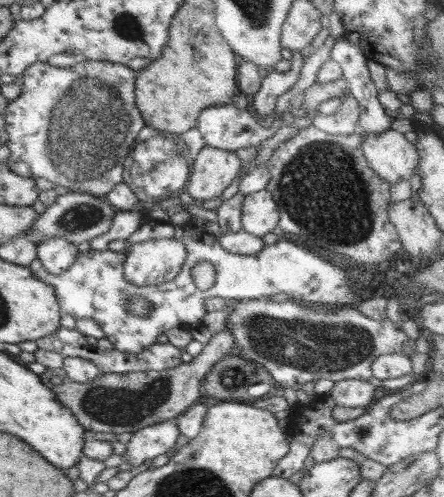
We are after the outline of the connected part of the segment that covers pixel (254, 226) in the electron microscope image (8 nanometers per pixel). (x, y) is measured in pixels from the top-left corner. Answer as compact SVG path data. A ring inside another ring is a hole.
M265 190L245 196L241 208L243 229L254 236L261 237L272 233L278 227L278 205L272 194Z

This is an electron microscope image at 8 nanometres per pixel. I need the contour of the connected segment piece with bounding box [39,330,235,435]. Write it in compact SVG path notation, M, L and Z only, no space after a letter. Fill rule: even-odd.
M229 330L214 333L211 341L204 345L202 353L191 362L182 363L168 371L144 371L144 372L127 372L126 374L100 373L94 380L80 384L66 376L65 370L62 369L46 369L39 377L47 388L58 398L58 401L66 406L76 421L84 428L85 431L94 433L113 433L116 435L128 432L136 433L142 428L154 426L166 421L175 421L179 415L182 415L192 404L197 403L201 396L199 387L203 384L203 377L212 368L215 362L224 358L230 349L235 346L234 337ZM52 376L60 376L62 384L56 386L52 384Z

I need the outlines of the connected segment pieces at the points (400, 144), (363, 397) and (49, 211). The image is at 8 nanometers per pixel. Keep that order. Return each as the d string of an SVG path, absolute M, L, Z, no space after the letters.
M386 129L381 133L361 134L361 149L370 168L391 185L399 180L410 180L410 176L417 172L419 154L415 144L408 141L404 135L393 129Z
M346 379L335 381L328 398L334 402L335 407L369 408L376 387L367 380Z
M68 192L64 196L57 196L56 201L47 206L46 211L39 214L31 228L25 230L22 235L36 246L47 238L58 237L65 238L77 246L82 242L90 242L93 238L106 234L116 213L116 208L103 198L86 193Z

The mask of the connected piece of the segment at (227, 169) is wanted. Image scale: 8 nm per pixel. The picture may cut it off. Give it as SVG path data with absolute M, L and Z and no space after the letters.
M206 145L194 158L194 171L187 182L187 194L202 202L221 196L240 174L240 163L234 151Z

